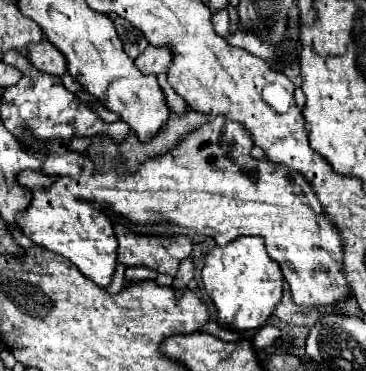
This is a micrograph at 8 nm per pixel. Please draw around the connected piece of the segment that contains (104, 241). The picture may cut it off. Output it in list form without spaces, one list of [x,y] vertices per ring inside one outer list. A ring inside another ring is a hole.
[[[78,162],[72,163],[71,194],[72,198],[66,196],[66,182],[60,178],[52,186],[34,190],[32,204],[26,212],[18,216],[20,230],[38,246],[44,246],[50,252],[56,252],[64,258],[68,258],[72,264],[80,268],[80,272],[96,282],[100,288],[106,288],[112,282],[112,276],[116,272],[116,256],[118,256],[118,240],[112,228],[110,218],[96,208],[96,204],[88,204],[84,201],[84,175],[82,166]],[[82,184],[82,186],[78,186]]]

